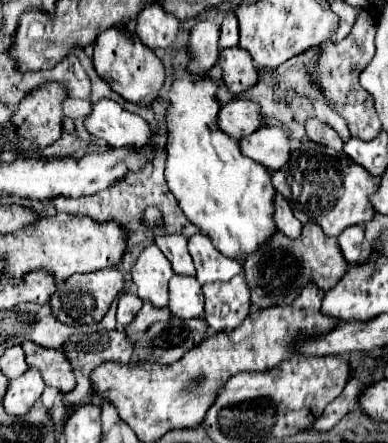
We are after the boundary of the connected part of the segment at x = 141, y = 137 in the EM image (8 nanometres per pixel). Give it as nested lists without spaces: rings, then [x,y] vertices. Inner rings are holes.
[[[101,99],[93,105],[85,127],[93,137],[103,139],[109,147],[133,147],[135,151],[141,151],[153,141],[153,131],[147,121],[125,111],[111,99]]]

